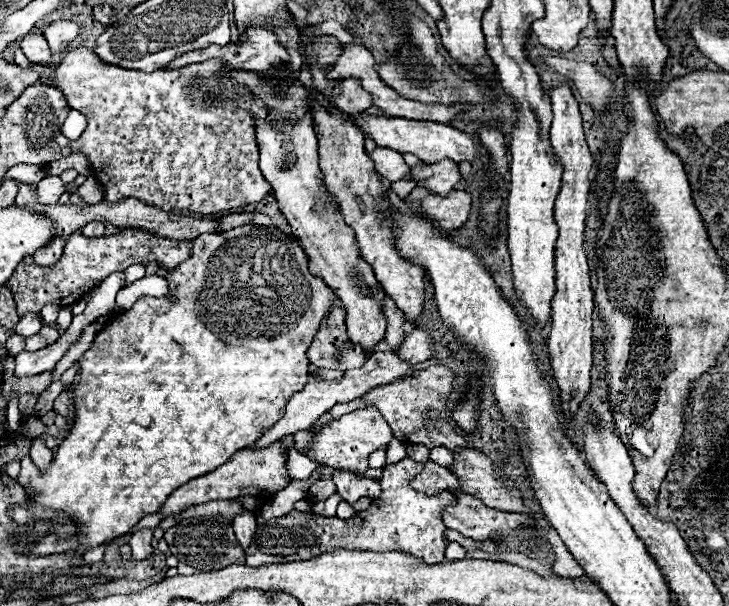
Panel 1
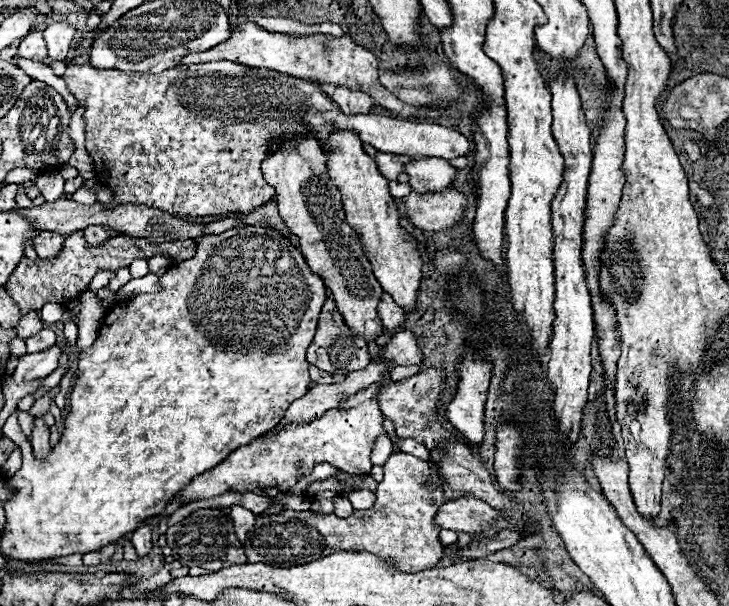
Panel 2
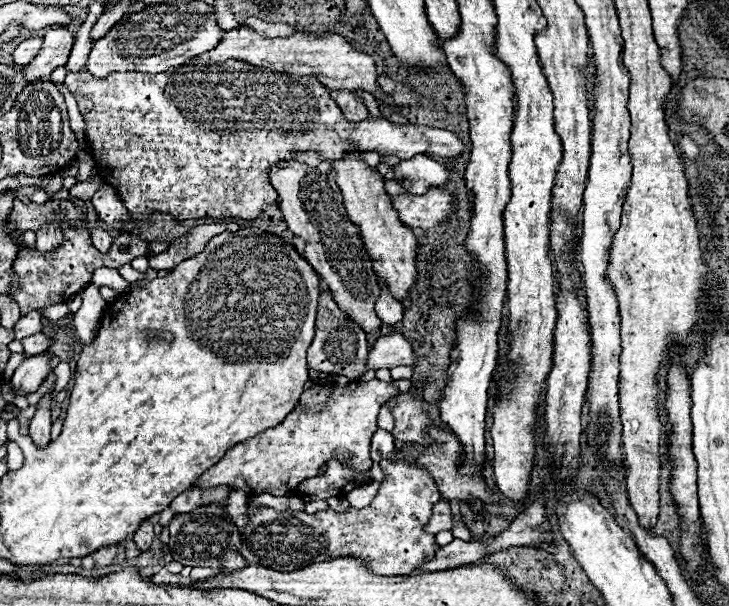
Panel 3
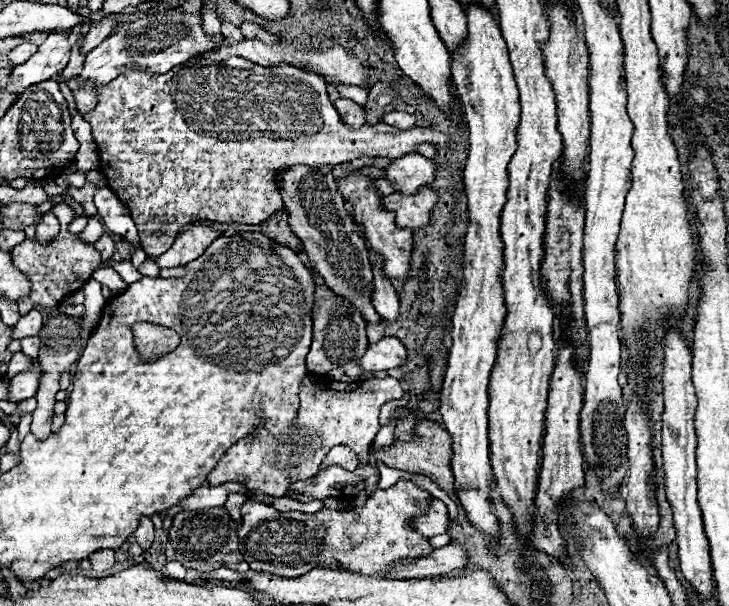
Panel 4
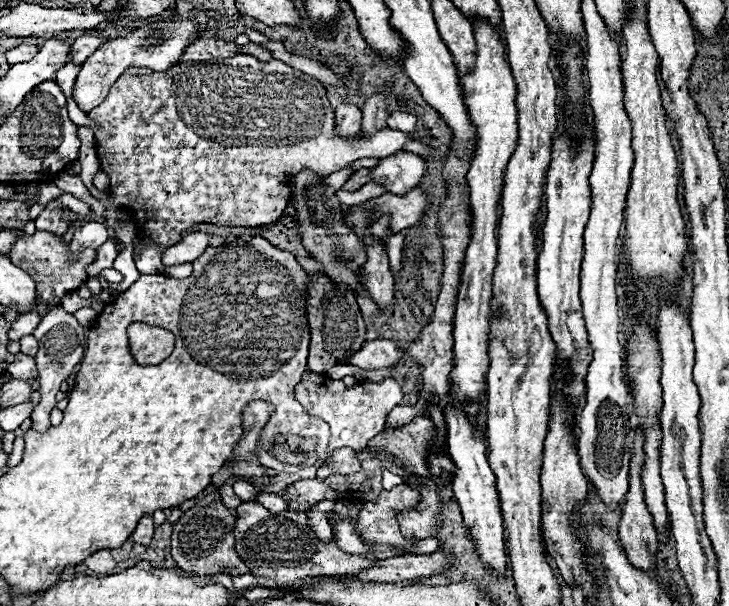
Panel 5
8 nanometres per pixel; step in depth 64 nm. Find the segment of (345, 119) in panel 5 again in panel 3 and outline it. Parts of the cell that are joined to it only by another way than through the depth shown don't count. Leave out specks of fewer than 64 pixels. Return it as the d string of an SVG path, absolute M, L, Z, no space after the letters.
M340 90L336 96L336 104L342 108L342 114L346 116L346 120L362 120L362 118L366 120L368 116L368 108L352 92Z

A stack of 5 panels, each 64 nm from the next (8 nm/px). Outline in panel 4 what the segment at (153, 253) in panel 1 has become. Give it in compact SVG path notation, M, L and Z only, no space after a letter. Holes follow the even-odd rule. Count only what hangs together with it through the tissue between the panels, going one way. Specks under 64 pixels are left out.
M62 230L60 236L54 238L50 244L40 244L38 240L26 238L22 244L14 246L10 254L14 266L32 282L32 292L18 302L22 316L26 316L26 312L30 312L34 306L56 308L64 298L80 290L88 282L90 274L100 266L98 250L90 244L82 244L76 234L68 234L66 230ZM126 238L118 240L118 242L116 242L116 254L114 254L114 256L112 256L112 260L108 262L108 266L116 264L116 262L120 262L120 260L130 258L130 254L132 254L132 244L130 244Z

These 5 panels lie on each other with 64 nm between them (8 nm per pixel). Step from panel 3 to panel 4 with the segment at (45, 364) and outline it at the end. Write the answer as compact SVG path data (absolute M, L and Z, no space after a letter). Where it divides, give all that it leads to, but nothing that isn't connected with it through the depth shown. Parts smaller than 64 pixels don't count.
M34 364L28 372L22 372L10 379L6 400L18 404L18 402L32 398L38 390L38 380L40 380L40 368L38 368L38 364Z

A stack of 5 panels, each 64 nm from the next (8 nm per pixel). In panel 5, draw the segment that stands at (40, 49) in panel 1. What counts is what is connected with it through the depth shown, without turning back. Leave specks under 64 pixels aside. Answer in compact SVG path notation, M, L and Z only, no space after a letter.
M20 44L12 50L6 52L6 60L8 64L18 64L18 62L26 62L26 60L32 60L38 52L38 46L32 46L32 44Z

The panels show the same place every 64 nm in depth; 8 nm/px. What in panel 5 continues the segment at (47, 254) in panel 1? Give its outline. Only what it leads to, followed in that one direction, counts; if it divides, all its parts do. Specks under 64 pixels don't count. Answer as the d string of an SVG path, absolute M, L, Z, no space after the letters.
M58 198L50 200L50 202L46 204L46 208L44 208L44 210L38 214L38 218L36 218L36 230L46 230L46 232L52 232L52 234L56 234L56 236L66 234L66 230L70 228L70 224L64 222L64 216L62 216L64 208L66 208L66 206L60 204Z

